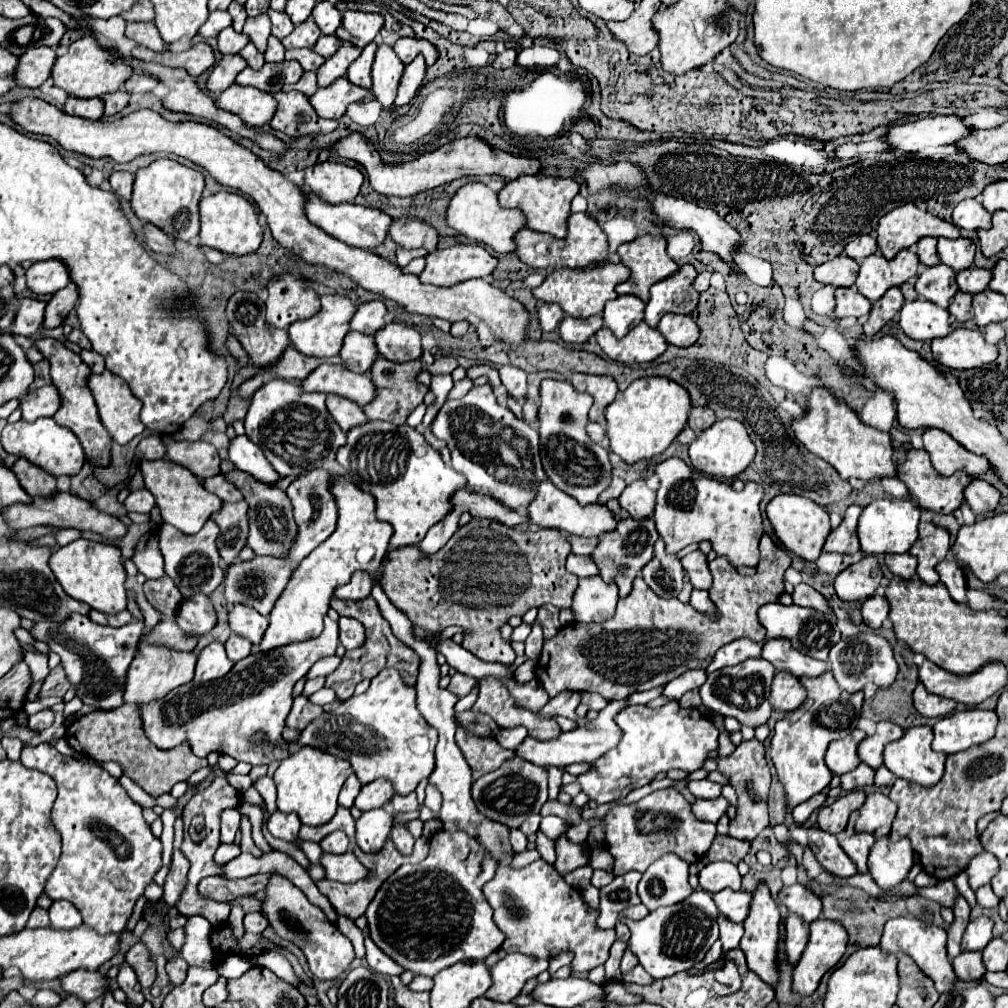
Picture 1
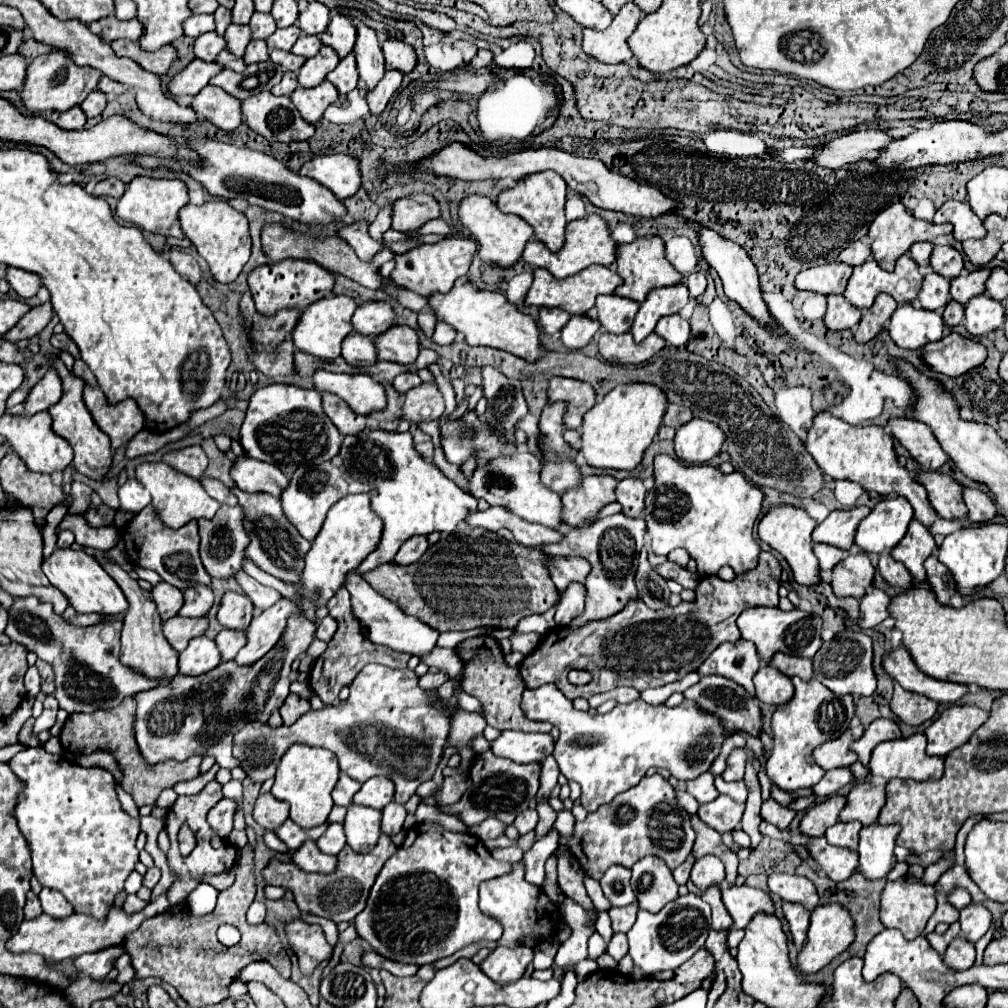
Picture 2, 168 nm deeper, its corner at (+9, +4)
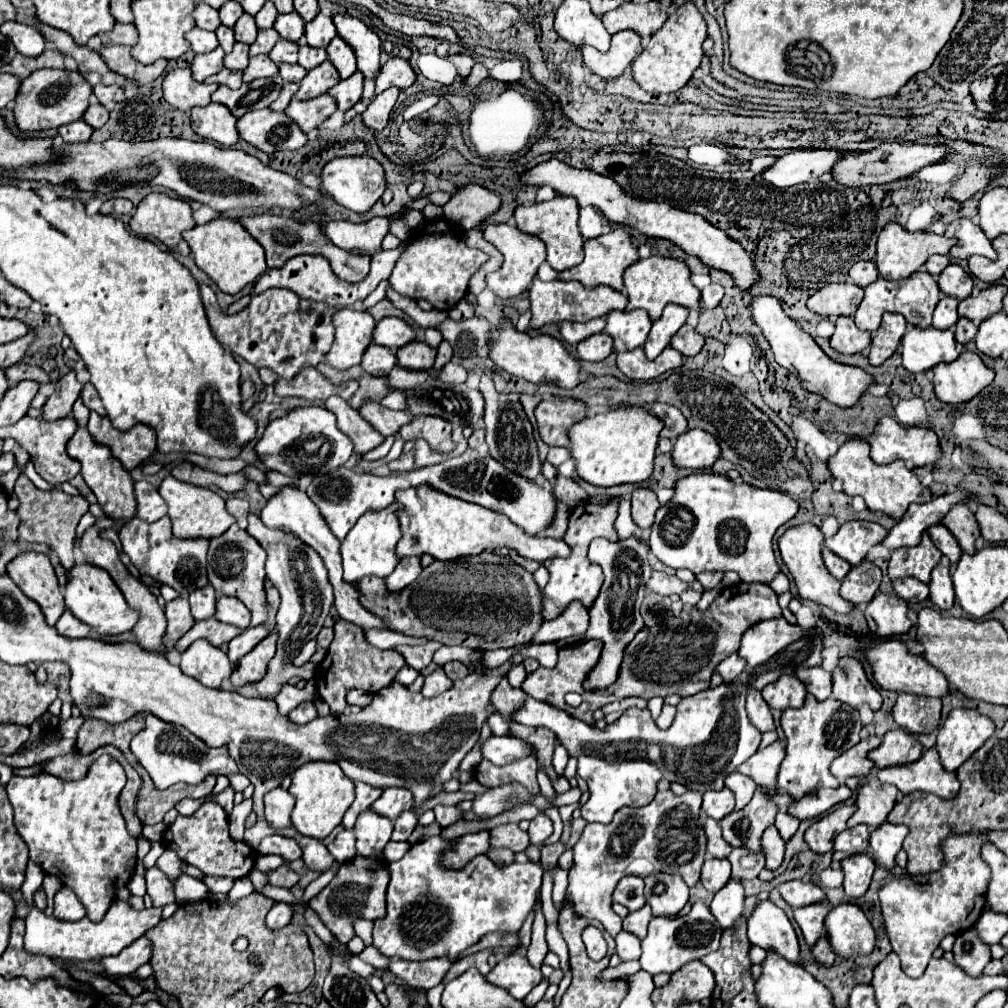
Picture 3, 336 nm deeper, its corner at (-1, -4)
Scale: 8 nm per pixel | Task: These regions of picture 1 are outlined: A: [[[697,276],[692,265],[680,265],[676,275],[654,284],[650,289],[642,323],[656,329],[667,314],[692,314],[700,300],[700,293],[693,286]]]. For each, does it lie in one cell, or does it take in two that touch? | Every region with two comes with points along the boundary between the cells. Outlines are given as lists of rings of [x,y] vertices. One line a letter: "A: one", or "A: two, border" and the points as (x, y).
A: one

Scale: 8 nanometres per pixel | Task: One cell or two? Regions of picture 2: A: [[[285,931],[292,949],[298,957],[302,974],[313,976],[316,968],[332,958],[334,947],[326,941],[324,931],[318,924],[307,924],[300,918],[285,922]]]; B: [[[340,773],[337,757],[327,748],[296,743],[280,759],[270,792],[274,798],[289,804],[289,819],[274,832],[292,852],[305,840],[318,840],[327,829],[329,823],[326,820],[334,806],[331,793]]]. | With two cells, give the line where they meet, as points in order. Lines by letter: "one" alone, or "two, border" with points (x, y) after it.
A: one
B: two, border (289, 819), (304, 828), (311, 828), (326, 822)

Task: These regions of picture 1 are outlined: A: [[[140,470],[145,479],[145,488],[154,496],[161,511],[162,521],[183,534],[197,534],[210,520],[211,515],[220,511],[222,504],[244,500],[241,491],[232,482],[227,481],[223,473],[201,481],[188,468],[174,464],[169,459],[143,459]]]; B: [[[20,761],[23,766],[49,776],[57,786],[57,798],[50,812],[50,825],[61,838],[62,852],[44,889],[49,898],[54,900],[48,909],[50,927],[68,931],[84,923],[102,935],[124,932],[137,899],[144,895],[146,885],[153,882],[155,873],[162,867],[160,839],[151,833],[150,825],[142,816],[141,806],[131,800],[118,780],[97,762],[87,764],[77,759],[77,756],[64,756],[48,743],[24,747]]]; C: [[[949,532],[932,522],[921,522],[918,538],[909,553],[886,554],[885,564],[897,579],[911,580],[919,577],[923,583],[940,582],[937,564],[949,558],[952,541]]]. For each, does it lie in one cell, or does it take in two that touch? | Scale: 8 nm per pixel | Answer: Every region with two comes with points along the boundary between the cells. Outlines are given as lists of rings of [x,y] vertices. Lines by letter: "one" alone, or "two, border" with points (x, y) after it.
A: two, border (202, 481), (201, 483), (223, 503)
B: two, border (54, 901), (58, 898), (66, 899), (80, 913), (82, 922)
C: two, border (909, 553), (915, 558), (917, 563), (915, 567), (916, 576)

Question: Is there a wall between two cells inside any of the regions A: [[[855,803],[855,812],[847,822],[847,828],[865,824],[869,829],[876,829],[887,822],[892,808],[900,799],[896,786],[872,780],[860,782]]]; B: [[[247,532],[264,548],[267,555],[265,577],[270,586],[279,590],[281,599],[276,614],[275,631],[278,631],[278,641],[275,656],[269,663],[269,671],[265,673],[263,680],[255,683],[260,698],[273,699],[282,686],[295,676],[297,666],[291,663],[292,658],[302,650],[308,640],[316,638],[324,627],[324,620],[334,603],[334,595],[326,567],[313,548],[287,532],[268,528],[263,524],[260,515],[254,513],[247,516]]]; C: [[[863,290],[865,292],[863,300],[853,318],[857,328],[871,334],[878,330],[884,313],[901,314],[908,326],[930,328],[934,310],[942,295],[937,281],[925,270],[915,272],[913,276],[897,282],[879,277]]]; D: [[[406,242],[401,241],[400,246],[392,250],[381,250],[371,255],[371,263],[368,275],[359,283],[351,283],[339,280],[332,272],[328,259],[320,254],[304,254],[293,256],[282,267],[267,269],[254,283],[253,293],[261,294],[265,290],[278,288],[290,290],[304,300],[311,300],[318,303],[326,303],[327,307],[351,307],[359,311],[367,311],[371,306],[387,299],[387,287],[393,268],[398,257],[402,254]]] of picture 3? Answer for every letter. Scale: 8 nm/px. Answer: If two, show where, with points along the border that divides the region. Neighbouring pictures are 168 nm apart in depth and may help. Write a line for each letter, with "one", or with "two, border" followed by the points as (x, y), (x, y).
A: one
B: one
C: one
D: two, border (388, 280), (384, 279), (364, 299), (351, 307)

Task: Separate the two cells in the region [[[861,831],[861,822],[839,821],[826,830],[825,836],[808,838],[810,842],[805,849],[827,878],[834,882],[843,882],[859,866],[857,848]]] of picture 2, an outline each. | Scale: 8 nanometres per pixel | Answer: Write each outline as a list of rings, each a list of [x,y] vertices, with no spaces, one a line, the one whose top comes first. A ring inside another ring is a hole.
[[[858,821],[836,822],[834,826],[826,830],[825,839],[828,844],[839,848],[857,851],[859,845],[859,833],[862,831],[862,823]]]
[[[825,836],[810,837],[805,849],[818,868],[834,882],[843,882],[856,872],[859,866],[857,851],[828,844]]]

